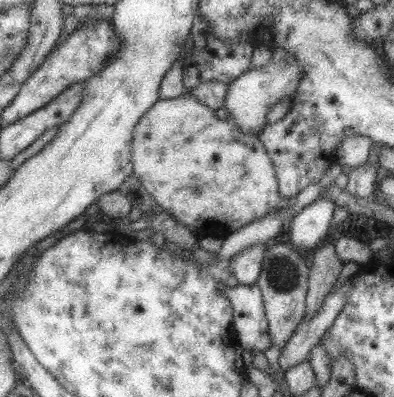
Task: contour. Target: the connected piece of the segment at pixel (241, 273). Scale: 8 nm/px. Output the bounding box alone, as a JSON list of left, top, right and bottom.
[229,244,267,285]

